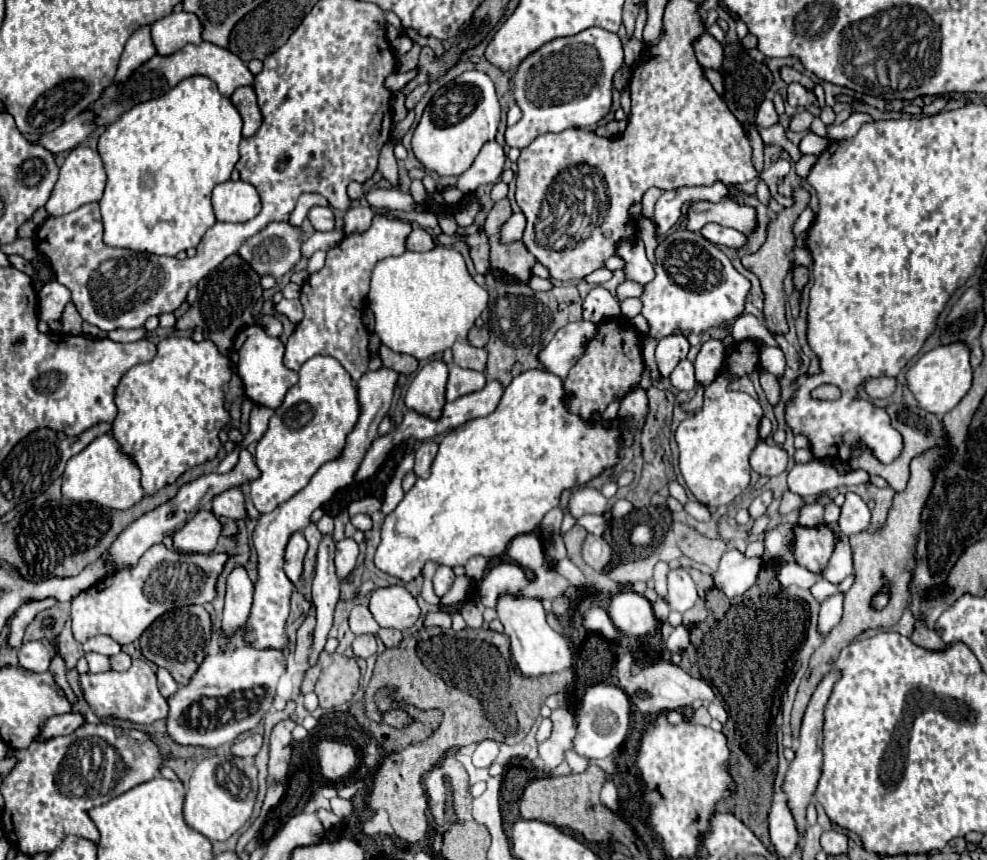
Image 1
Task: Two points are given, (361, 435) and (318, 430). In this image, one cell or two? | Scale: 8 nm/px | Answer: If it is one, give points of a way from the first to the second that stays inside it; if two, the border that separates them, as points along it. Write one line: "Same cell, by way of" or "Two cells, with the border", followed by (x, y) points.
Two cells, with the border (317, 470), (324, 463), (337, 459), (342, 449), (344, 449), (346, 437), (354, 429), (360, 416), (357, 395)

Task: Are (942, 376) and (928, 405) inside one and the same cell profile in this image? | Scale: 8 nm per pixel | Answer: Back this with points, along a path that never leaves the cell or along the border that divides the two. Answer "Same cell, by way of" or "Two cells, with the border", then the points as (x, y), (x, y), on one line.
Same cell, by way of (928, 396)

